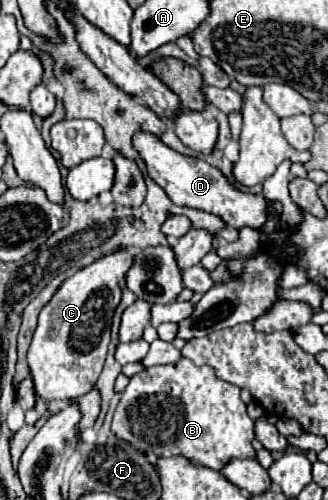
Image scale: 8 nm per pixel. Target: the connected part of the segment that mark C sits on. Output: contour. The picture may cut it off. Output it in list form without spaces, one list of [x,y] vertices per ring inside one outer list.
[[[118,250],[110,256],[104,256],[90,266],[82,268],[74,276],[62,282],[60,290],[54,294],[54,298],[44,306],[44,310],[38,316],[38,326],[28,350],[28,366],[30,366],[30,376],[34,380],[34,392],[38,398],[42,398],[48,406],[52,402],[68,402],[76,400],[84,394],[88,394],[104,366],[106,358],[106,348],[110,342],[110,324],[112,324],[112,314],[114,308],[120,302],[120,286],[118,280],[126,274],[126,270],[132,264],[132,256],[126,250]]]

